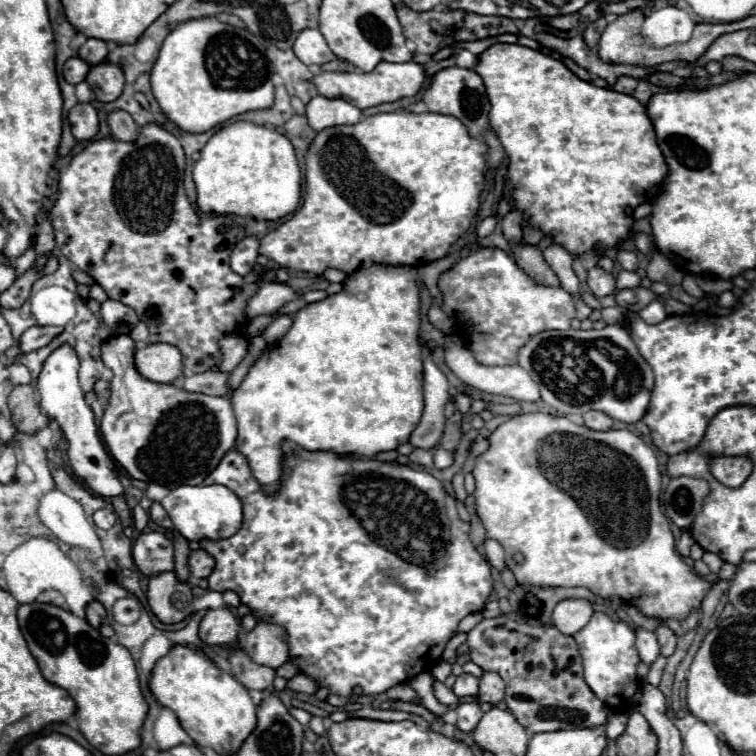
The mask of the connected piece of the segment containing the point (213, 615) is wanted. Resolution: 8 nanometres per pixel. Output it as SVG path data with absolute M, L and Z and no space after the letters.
M209 609L199 625L199 637L205 645L231 645L239 635L239 623L225 609Z

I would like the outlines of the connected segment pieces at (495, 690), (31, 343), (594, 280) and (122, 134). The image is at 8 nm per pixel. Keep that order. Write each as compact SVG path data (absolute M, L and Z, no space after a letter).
M483 673L483 677L479 679L479 699L497 705L503 701L503 697L505 683L501 681L501 677L497 677L497 673Z
M37 325L37 327L27 329L21 335L21 339L17 341L17 345L19 345L21 353L29 353L29 351L35 351L35 349L49 345L51 339L57 337L61 331L63 331L63 327L41 327L41 325Z
M593 267L589 271L589 277L587 277L587 285L591 289L591 293L595 297L607 297L607 295L613 295L615 293L615 277L611 273L605 273L601 267Z
M125 111L111 113L109 127L111 127L111 135L123 143L133 143L139 137L139 125L135 125L131 115Z

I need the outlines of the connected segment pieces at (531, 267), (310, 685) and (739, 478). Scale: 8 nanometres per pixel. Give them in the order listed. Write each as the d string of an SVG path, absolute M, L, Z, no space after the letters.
M535 245L517 247L517 249L513 249L513 255L515 255L517 265L533 279L533 283L537 283L537 285L559 287L557 275L549 269L549 265L545 263L541 251L539 251Z
M298 673L288 680L287 688L295 692L314 694L319 689L319 685L309 677L304 677L302 673Z
M717 455L709 459L709 465L711 465L713 477L733 489L741 487L753 471L753 461L747 455L735 455L735 457Z

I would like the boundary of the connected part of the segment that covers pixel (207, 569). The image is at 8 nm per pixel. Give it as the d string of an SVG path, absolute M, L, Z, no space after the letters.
M203 549L191 551L189 555L189 571L193 577L209 577L209 573L213 571L213 557L209 557L209 553L205 553Z

